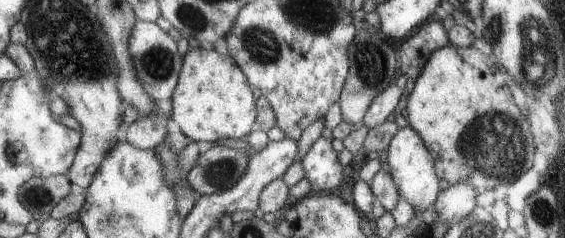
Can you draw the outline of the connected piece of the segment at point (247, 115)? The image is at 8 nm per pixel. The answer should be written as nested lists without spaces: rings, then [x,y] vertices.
[[[193,44],[185,61],[177,88],[172,97],[172,119],[192,142],[218,141],[222,137],[244,139],[252,131],[257,107],[248,87],[248,78],[237,62],[228,54],[218,53],[212,47],[203,49]]]

